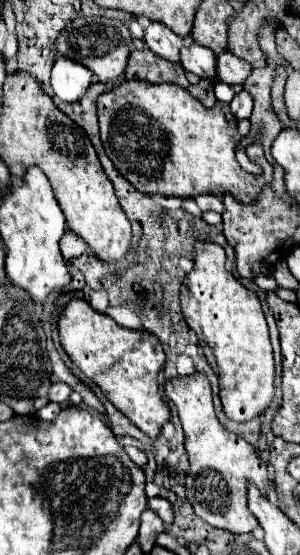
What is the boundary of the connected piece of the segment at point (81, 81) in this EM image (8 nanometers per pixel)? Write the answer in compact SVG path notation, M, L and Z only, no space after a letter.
M58 56L52 68L54 94L64 102L76 102L92 84L92 72L76 60Z

